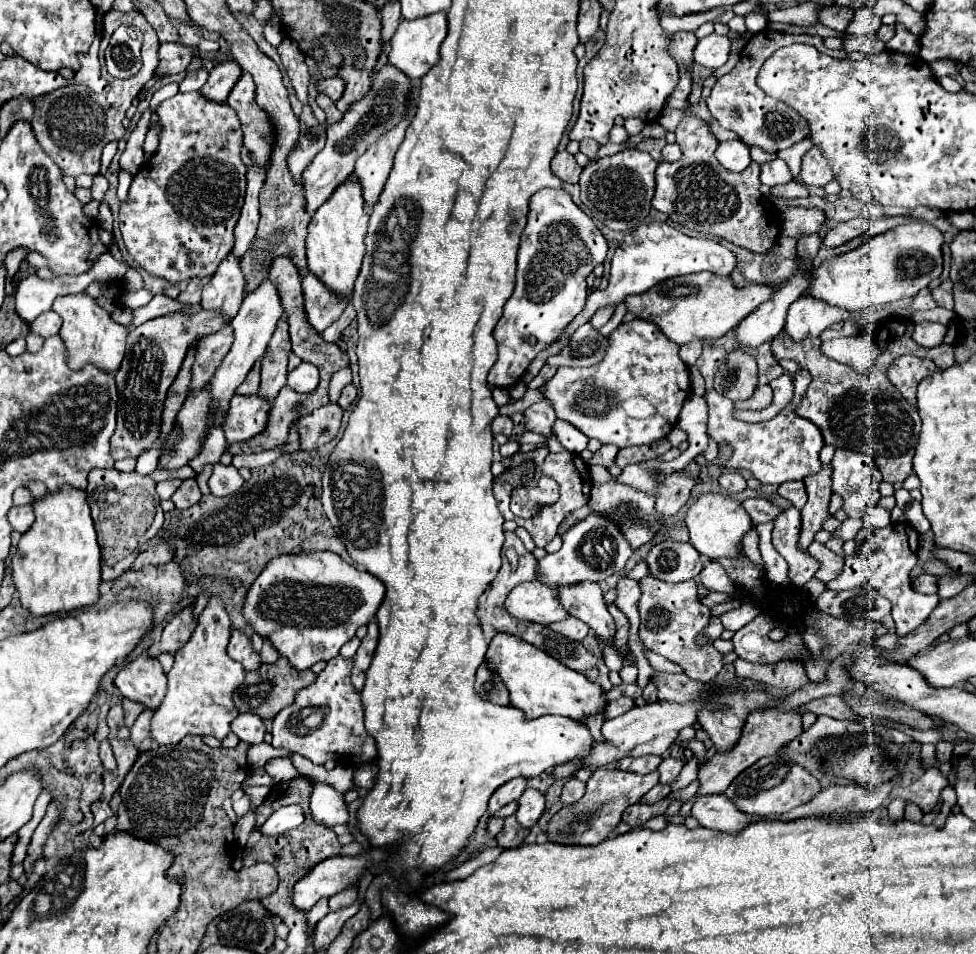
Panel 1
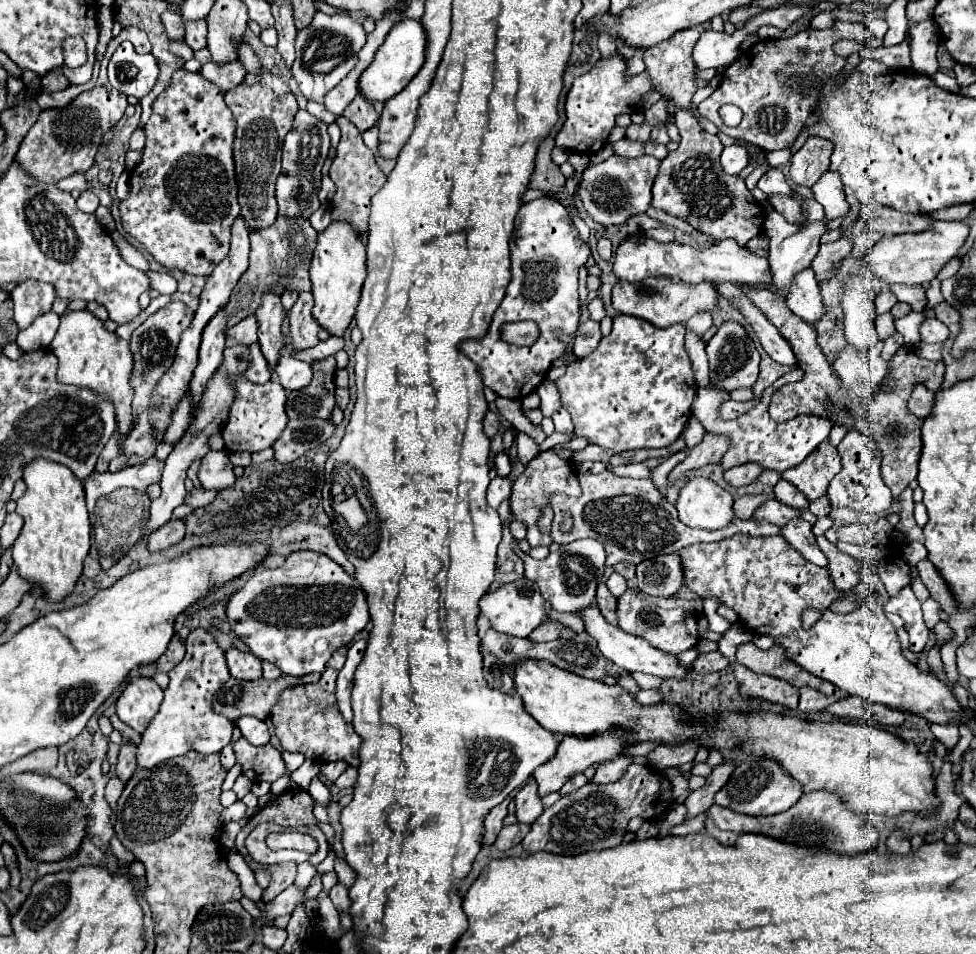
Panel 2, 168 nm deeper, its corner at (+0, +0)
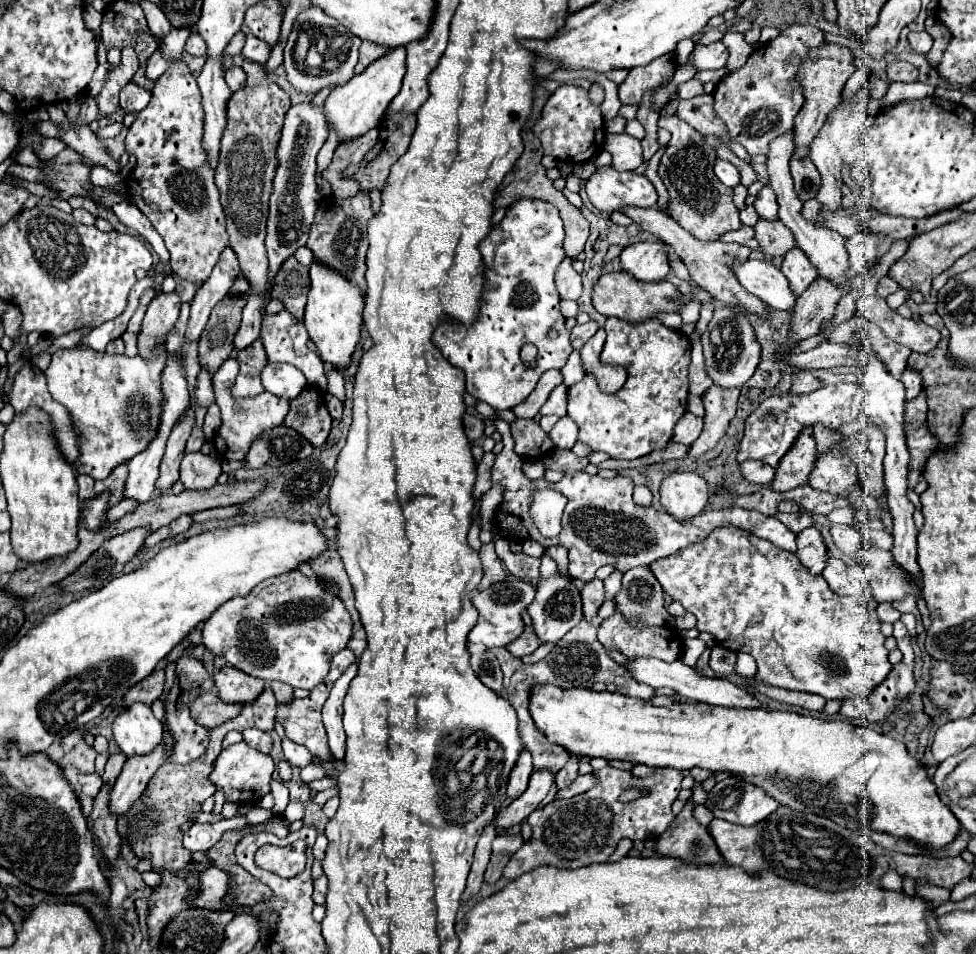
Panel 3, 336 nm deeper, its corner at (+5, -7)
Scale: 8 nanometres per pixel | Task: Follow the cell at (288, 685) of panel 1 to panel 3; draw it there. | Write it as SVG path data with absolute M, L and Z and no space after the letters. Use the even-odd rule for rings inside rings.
M207 692L193 702L191 716L201 726L215 728L215 726L221 726L223 722L239 716L241 710L243 710L243 704L233 704L233 702L227 704L227 702L221 702L217 692Z

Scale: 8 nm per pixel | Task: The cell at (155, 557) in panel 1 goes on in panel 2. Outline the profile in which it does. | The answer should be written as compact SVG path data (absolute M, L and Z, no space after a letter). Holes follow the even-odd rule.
M172 519L170 523L162 525L158 531L154 531L150 537L148 537L148 547L152 551L158 551L158 549L166 549L174 543L178 543L186 533L186 525L182 519Z

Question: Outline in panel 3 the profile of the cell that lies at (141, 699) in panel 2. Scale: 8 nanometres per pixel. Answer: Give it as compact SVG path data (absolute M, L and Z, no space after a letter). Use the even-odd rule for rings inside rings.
M135 702L115 718L113 736L127 756L147 754L161 742L161 722L149 706Z

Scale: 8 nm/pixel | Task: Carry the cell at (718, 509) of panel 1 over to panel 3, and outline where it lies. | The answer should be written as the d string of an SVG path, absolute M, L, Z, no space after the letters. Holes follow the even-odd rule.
M675 472L661 484L661 504L677 522L689 522L703 514L709 498L709 484L695 472Z

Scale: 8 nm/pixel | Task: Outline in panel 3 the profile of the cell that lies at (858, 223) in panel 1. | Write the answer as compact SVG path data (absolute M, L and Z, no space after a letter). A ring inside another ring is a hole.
M817 276L817 280L797 298L789 338L799 342L819 334L821 326L833 320L835 306L841 300L841 296L845 296L850 290L850 284L845 288L837 288L827 278Z

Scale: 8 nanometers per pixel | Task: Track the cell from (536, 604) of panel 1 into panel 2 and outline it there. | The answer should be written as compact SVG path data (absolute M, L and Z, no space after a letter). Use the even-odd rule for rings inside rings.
M526 577L506 583L498 587L496 591L486 593L480 599L480 615L484 615L490 621L490 627L498 633L512 635L512 637L528 637L546 619L548 611L550 607L546 607L546 601L542 599L540 591L536 589L536 583Z

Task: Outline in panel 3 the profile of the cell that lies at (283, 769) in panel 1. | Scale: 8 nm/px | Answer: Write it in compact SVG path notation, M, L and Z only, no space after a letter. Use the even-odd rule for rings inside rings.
M239 742L225 748L219 754L215 762L215 770L211 772L211 782L225 790L227 800L233 800L239 804L257 804L257 800L269 792L269 782L273 778L273 772L275 772L275 764L269 754L261 754L249 748L245 742Z

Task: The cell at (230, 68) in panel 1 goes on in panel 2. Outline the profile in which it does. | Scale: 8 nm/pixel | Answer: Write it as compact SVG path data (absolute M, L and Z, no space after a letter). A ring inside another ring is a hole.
M240 61L228 63L224 67L218 67L216 63L206 63L200 71L208 81L212 81L214 85L218 85L222 91L228 91L236 85L240 85L246 77L246 69Z

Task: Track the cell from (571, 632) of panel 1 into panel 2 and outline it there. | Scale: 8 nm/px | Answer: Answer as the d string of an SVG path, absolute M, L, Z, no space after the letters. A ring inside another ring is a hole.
M544 621L538 629L532 631L532 635L530 635L528 639L530 639L530 641L536 641L536 643L554 641L554 639L558 639L558 635L560 635L562 629L564 629L564 627L562 627L560 623L556 623L556 621Z

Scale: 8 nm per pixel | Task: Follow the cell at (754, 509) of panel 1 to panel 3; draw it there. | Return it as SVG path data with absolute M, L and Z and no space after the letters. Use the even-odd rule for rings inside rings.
M777 512L775 518L777 518L779 522L783 522L783 524L785 524L789 530L793 530L795 534L797 534L799 530L805 530L805 528L809 528L809 526L813 524L811 516L805 514L805 512L797 512L797 514L781 514L781 512Z

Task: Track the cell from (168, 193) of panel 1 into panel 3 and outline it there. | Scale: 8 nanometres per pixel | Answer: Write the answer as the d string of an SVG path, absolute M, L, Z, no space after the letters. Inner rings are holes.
M185 62L173 64L161 78L157 78L153 88L153 98L145 110L137 114L137 120L131 124L127 134L127 148L137 156L135 168L125 178L125 194L129 202L133 202L153 224L153 228L163 236L165 246L171 254L173 274L187 282L203 284L209 278L213 266L219 262L219 254L229 244L225 230L225 212L219 202L219 190L215 184L215 170L209 170L209 162L205 162L203 148L203 106L201 92L197 80Z

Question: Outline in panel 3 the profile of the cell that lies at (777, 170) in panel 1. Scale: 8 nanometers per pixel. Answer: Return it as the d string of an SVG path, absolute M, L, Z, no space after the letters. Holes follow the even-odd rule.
M769 186L761 188L753 206L761 218L767 218L767 220L777 218L777 196L773 194L773 190L769 190Z

